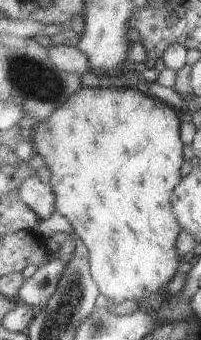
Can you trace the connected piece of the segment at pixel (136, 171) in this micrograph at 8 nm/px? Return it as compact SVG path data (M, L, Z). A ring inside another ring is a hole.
M82 87L80 91L76 91L74 95L70 95L66 99L68 103L58 109L54 109L54 113L50 113L46 121L33 125L30 131L31 142L38 157L40 157L40 166L45 166L51 172L49 181L52 191L54 191L55 211L58 211L62 217L66 217L73 227L73 232L82 239L82 243L88 248L89 268L91 271L92 281L98 286L100 295L104 295L114 301L114 303L122 303L127 299L136 299L137 302L144 297L150 297L154 293L162 293L162 287L168 285L169 281L178 273L178 265L183 257L178 255L176 251L176 239L178 234L182 232L178 220L174 217L172 211L172 193L178 187L178 183L182 181L182 165L184 165L184 144L181 140L179 119L180 112L165 101L155 96L145 95L139 89L130 87Z

